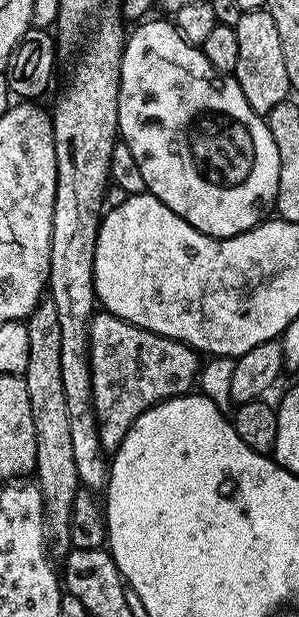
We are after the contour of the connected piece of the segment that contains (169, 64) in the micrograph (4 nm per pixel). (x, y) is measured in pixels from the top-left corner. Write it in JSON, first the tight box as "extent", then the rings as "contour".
{"extent":[117,21,279,238],"contour":[[[142,21],[134,30],[128,31],[125,39],[125,51],[121,57],[121,87],[119,88],[119,112],[117,113],[117,133],[120,141],[125,142],[127,154],[136,159],[138,172],[145,181],[145,189],[154,194],[159,201],[167,204],[171,212],[178,214],[187,224],[191,224],[199,232],[212,238],[234,238],[254,229],[266,221],[268,210],[274,209],[279,192],[279,148],[275,148],[275,140],[269,131],[269,123],[262,115],[255,113],[251,104],[243,96],[236,77],[218,74],[211,68],[207,56],[203,56],[200,45],[193,45],[180,34],[172,21]]]}

